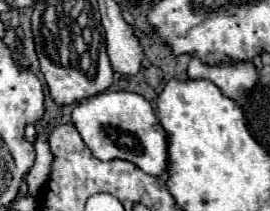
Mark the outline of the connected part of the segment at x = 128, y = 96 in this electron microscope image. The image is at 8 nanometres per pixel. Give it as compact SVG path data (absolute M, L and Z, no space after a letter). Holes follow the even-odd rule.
M130 91L98 93L98 95L94 95L94 97L90 97L90 99L76 105L76 109L72 111L72 123L78 129L82 141L86 143L86 147L100 161L126 159L126 161L132 161L144 173L150 173L150 175L160 175L162 171L166 171L166 165L168 165L166 133L158 125L152 105L142 95L130 93ZM112 127L114 127L114 135L118 131L130 133L134 137L134 141L136 141L136 147L118 145L118 141L112 139Z

